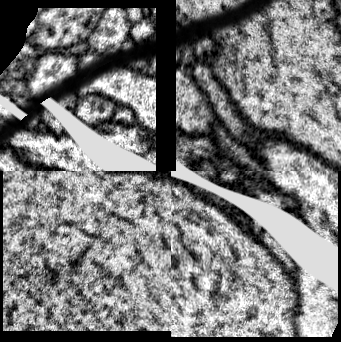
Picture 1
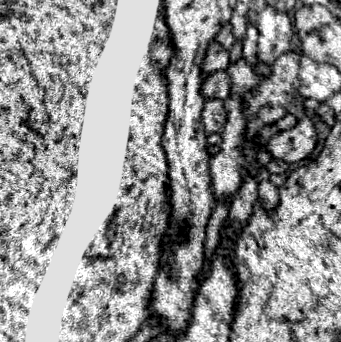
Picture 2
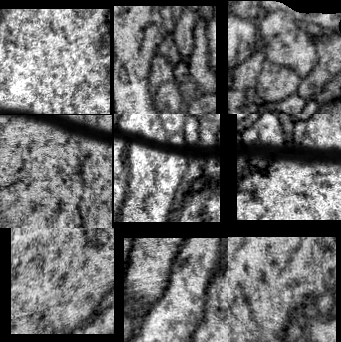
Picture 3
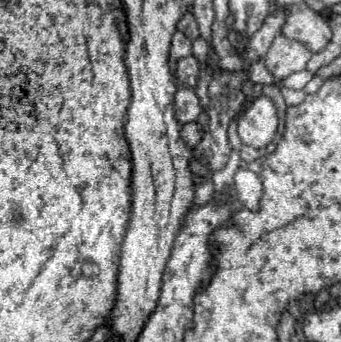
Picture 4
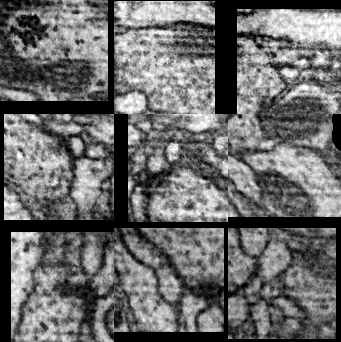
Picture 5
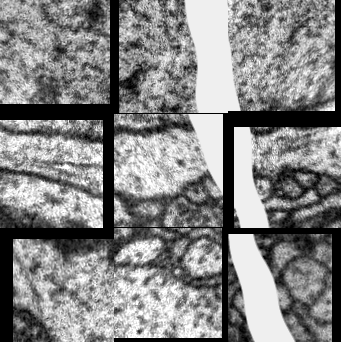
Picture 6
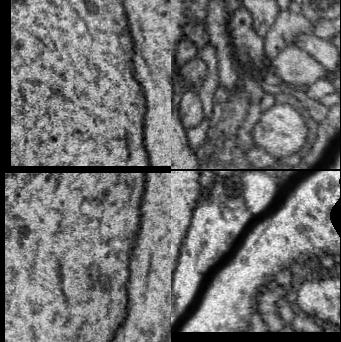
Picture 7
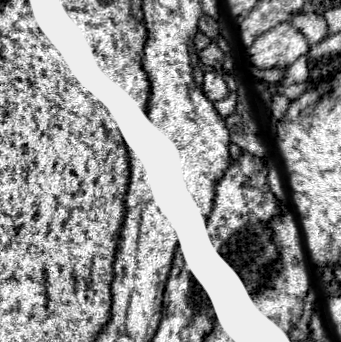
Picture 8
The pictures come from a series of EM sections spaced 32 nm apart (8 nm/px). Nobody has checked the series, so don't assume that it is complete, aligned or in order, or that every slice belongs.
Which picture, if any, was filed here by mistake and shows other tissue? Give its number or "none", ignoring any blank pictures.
5

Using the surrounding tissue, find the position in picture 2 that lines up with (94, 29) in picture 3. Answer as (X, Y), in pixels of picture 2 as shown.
(108, 18)

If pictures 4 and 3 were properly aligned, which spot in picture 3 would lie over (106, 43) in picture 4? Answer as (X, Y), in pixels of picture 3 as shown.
(93, 73)

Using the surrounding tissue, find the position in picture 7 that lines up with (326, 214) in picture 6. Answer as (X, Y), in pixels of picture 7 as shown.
(230, 44)

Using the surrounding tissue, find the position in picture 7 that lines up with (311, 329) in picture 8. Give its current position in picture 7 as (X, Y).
(261, 324)

